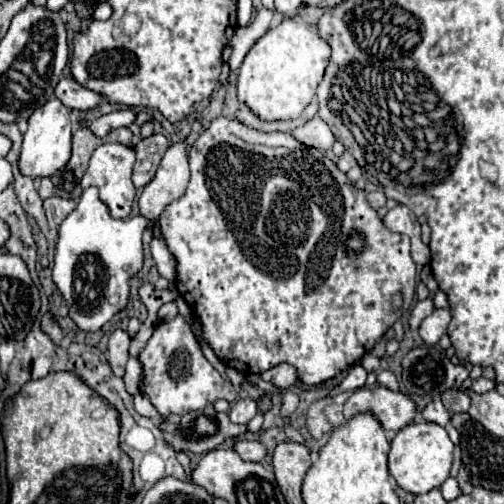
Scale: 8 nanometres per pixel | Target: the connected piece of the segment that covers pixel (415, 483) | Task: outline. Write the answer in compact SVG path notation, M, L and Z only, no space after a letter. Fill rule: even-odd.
M418 420L402 428L396 434L396 438L390 442L388 470L402 490L412 494L424 494L434 488L440 488L442 482L450 476L452 450L454 444L448 438L448 432L440 424Z

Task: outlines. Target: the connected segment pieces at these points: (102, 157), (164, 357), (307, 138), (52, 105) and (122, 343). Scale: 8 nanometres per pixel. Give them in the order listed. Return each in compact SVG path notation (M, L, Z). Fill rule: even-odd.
M102 144L94 150L92 158L90 158L90 166L82 178L82 188L88 186L96 186L100 190L100 198L102 202L106 202L106 206L110 208L110 214L114 218L126 218L132 210L132 202L136 196L136 188L132 184L132 166L136 162L136 152L134 148L122 146L122 144Z
M176 316L170 322L160 322L148 340L146 348L138 356L142 364L142 392L150 398L162 416L168 414L188 414L212 406L218 398L228 402L236 400L236 388L224 380L218 370L204 358L188 322Z
M320 116L312 118L310 122L306 122L304 126L300 126L298 130L294 130L292 136L294 136L296 140L300 140L302 144L306 144L306 146L310 146L310 148L316 148L316 150L320 150L320 152L330 150L330 148L334 146L334 142L336 142L330 126L328 126Z
M50 98L42 108L34 110L34 114L28 120L28 130L24 134L22 154L18 160L20 174L30 178L44 178L56 174L62 166L66 166L70 158L70 146L72 146L70 110L58 98Z
M124 330L112 332L108 340L108 362L116 376L124 376L124 366L128 360L128 346L130 346L130 336Z

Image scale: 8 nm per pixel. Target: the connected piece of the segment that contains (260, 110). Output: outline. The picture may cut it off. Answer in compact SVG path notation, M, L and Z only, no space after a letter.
M284 20L276 28L270 28L246 54L238 70L238 100L244 102L260 120L294 120L316 96L316 88L322 82L328 60L330 46L310 26L296 20Z

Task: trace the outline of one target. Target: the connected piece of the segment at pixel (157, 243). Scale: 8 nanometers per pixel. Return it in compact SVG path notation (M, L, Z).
M152 240L150 252L154 256L154 262L156 262L156 268L158 268L160 276L164 276L168 282L174 282L176 280L176 260L170 254L164 240Z

